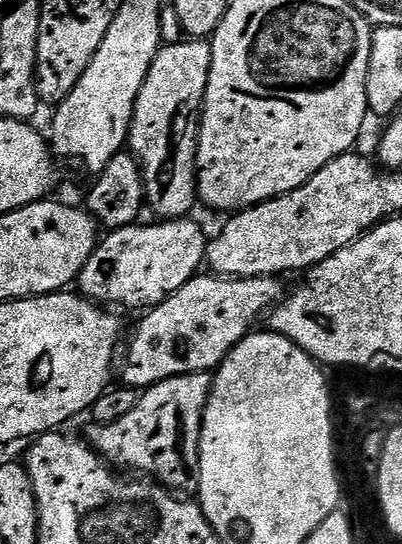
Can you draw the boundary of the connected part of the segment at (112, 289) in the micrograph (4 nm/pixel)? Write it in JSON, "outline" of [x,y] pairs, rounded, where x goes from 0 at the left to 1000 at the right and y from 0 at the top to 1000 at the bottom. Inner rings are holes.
{"outline":[[[470,399],[383,404],[376,415],[336,412],[271,425],[246,443],[219,485],[209,485],[201,504],[194,507],[192,524],[199,528],[201,539],[226,555],[261,559],[274,566],[316,563],[323,570],[353,574],[366,566],[396,563],[410,548],[428,544],[448,529],[458,529],[458,522],[468,522],[468,515],[485,511],[512,482],[517,430],[512,438],[510,426],[488,410],[473,406]]]}

